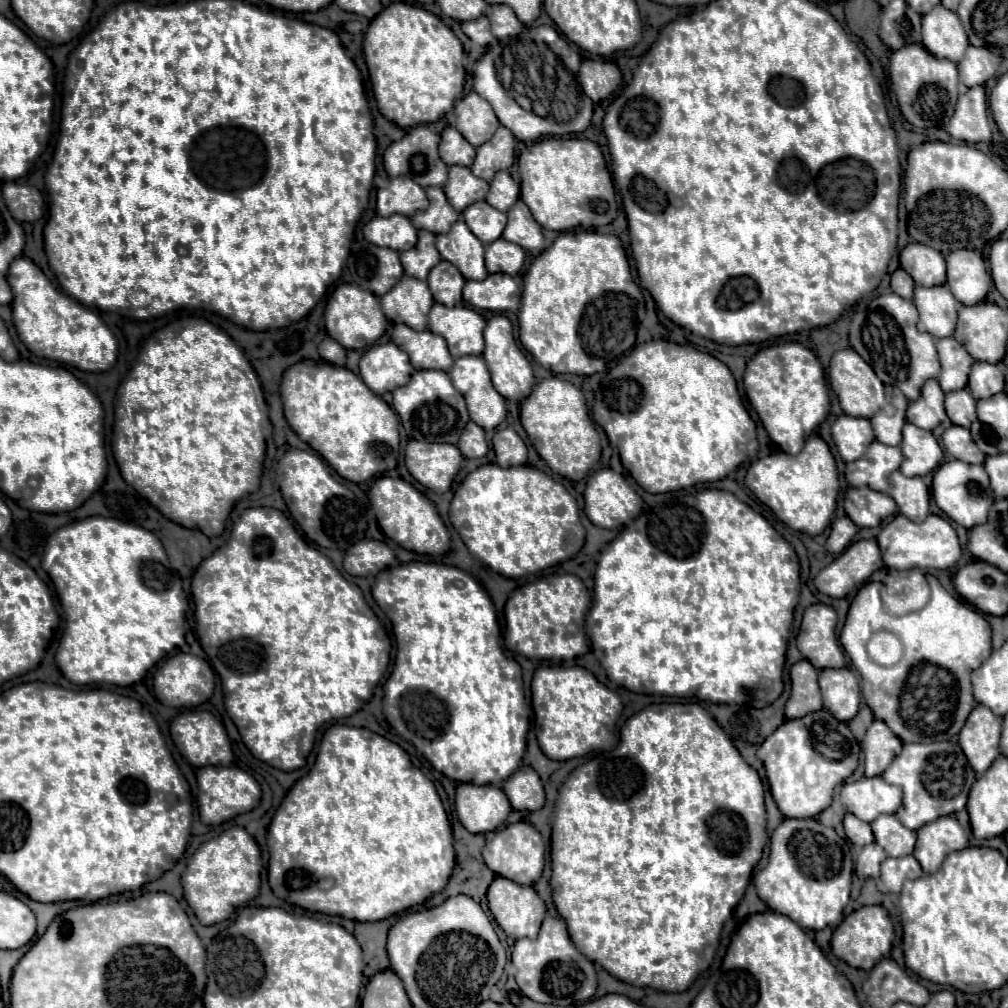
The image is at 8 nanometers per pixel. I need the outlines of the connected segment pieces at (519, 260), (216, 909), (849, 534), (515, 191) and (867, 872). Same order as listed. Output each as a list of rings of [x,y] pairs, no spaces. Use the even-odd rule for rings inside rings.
[[[506,239],[492,241],[486,247],[486,269],[488,273],[518,275],[524,265],[524,249]]]
[[[234,827],[220,837],[202,843],[188,861],[186,873],[182,875],[182,889],[184,899],[202,925],[226,921],[236,907],[252,901],[260,889],[260,849],[252,835]]]
[[[840,517],[840,519],[834,519],[832,523],[832,529],[830,529],[830,537],[826,541],[826,549],[830,553],[842,553],[852,537],[858,533],[858,527],[854,525],[854,521],[850,521],[850,517]]]
[[[508,171],[496,173],[490,183],[486,201],[496,209],[508,211],[514,205],[514,201],[518,201],[518,197],[520,197],[520,185],[510,177],[510,173]]]
[[[870,843],[866,845],[860,855],[858,855],[858,861],[856,861],[856,873],[858,877],[866,879],[866,877],[874,877],[878,879],[880,877],[880,863],[886,859],[886,851],[878,845],[878,843]]]

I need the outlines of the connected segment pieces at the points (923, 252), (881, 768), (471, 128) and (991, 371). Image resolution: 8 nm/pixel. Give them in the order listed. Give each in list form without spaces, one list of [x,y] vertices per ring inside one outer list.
[[[908,243],[900,253],[900,267],[912,275],[916,285],[944,285],[946,261],[944,255],[926,245]]]
[[[876,719],[866,731],[862,751],[866,777],[876,777],[882,775],[890,761],[902,751],[902,741],[894,733],[890,733],[890,727],[884,721]]]
[[[474,91],[456,103],[454,115],[456,115],[456,129],[474,147],[486,143],[500,127],[500,121],[492,105]]]
[[[974,361],[972,371],[970,371],[968,387],[970,387],[970,393],[976,399],[986,399],[986,397],[992,397],[994,393],[1004,391],[1004,371],[1002,371],[1002,365]]]

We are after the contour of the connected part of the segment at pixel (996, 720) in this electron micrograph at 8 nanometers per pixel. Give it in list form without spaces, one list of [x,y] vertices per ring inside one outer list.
[[[976,705],[962,727],[960,747],[976,773],[986,771],[1000,755],[1002,719],[984,705]]]

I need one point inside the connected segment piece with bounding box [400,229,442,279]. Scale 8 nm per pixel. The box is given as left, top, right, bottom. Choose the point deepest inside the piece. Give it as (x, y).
(417, 262)

